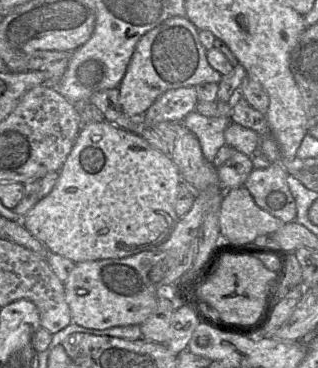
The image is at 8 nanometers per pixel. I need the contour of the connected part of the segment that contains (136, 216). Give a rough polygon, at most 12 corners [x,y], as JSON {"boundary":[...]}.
{"boundary":[[82,126],[21,219],[74,263],[155,249],[174,230],[170,156]]}

